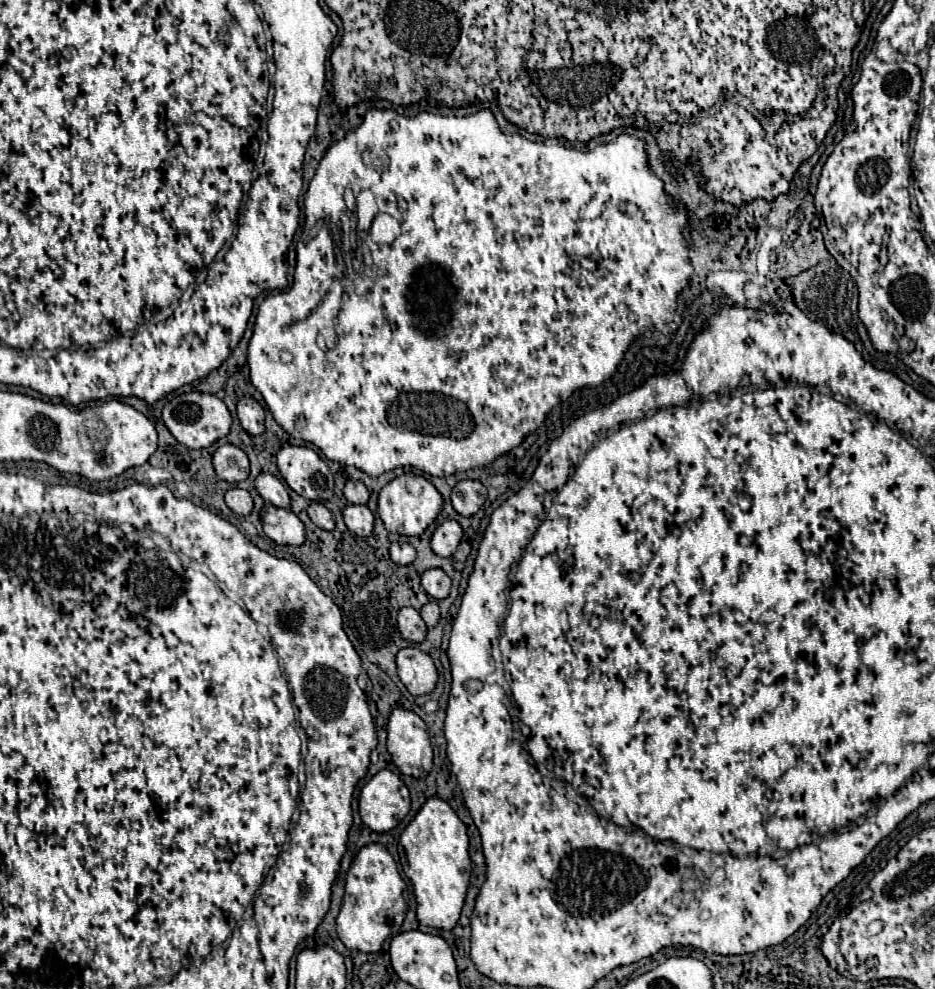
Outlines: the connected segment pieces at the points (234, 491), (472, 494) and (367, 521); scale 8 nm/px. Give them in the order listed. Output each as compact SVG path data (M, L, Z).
M231 488L225 494L225 504L235 514L241 514L241 516L251 514L251 510L253 510L253 498L251 498L251 494L247 490L241 490L241 488Z
M463 480L453 488L451 502L461 516L473 516L479 512L487 498L487 488L479 480Z
M349 504L343 510L343 518L347 528L355 534L355 536L369 536L373 532L373 524L375 524L375 516L373 512L363 506L363 504Z

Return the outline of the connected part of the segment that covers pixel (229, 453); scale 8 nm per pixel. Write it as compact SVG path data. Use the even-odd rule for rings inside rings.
M233 444L217 448L217 452L213 454L213 466L217 476L229 484L237 484L241 480L247 480L249 476L247 454Z

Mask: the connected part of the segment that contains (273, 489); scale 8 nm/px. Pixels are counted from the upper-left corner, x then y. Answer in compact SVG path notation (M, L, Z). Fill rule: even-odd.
M259 474L255 480L255 488L263 496L265 502L269 502L277 508L291 508L291 498L279 478L275 478L271 474Z

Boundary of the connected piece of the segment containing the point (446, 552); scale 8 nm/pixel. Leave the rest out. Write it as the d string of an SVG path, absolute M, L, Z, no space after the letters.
M445 520L433 534L431 538L431 548L437 556L449 558L455 554L459 542L463 538L463 530L455 520Z

